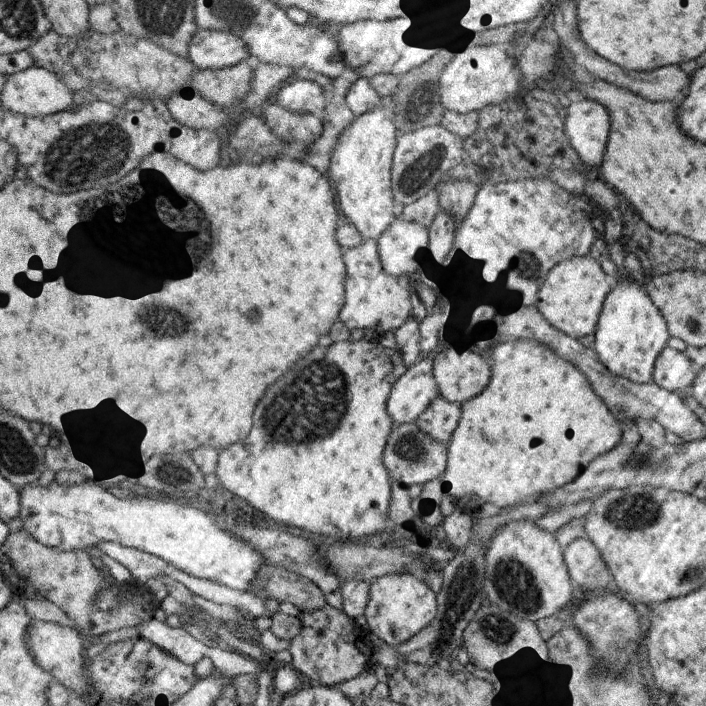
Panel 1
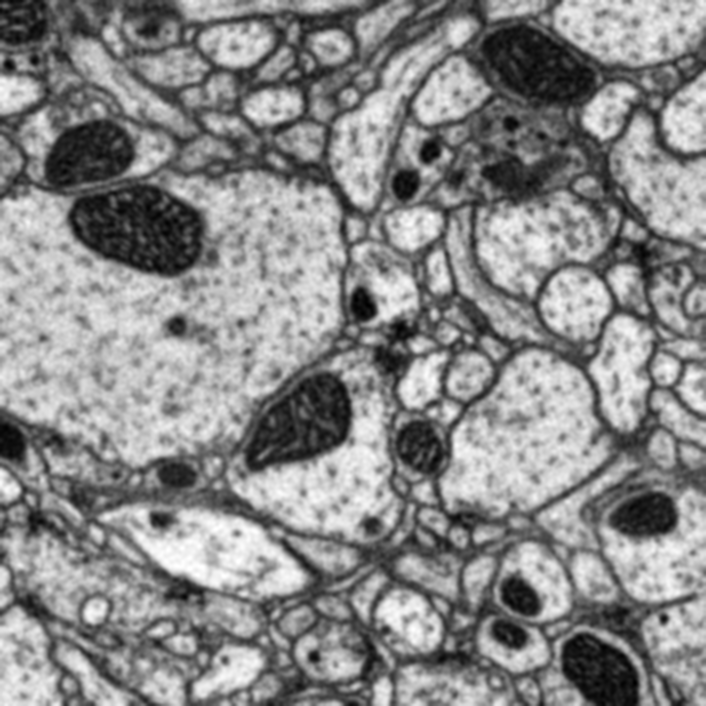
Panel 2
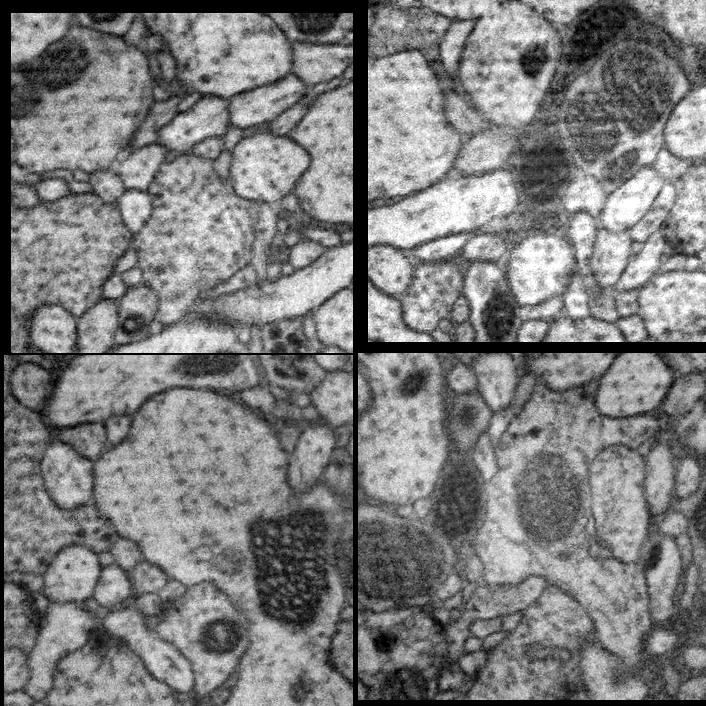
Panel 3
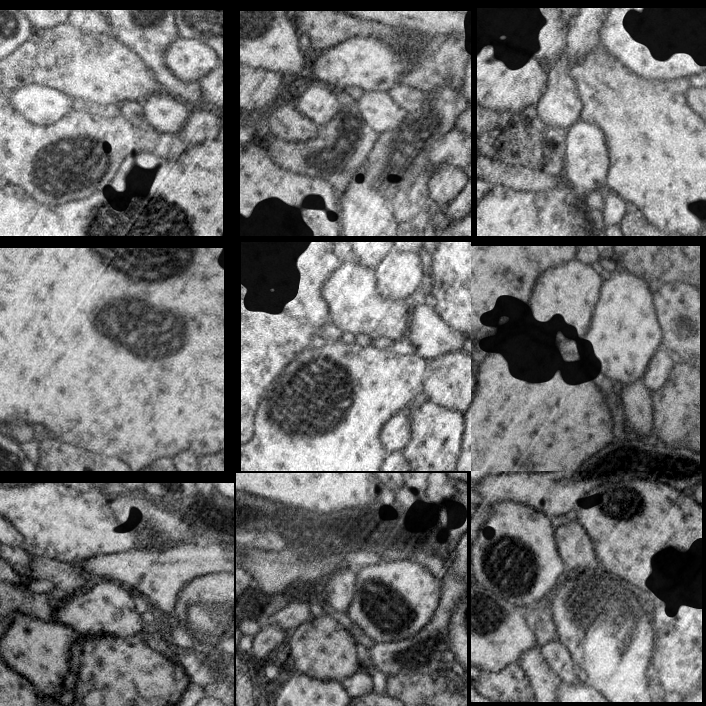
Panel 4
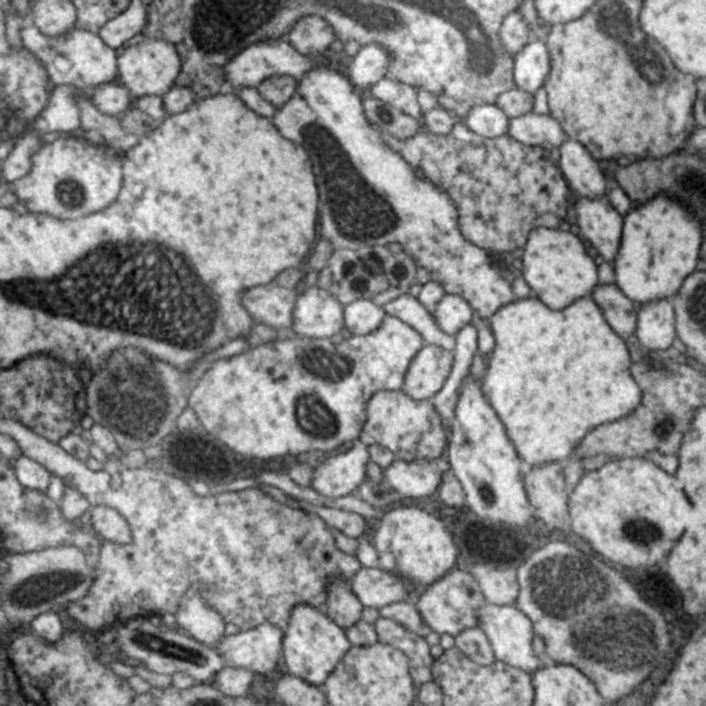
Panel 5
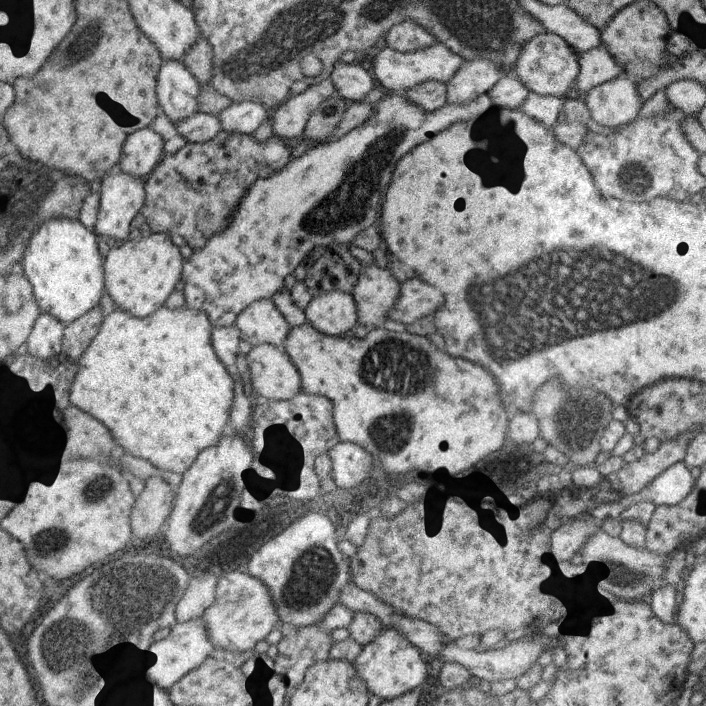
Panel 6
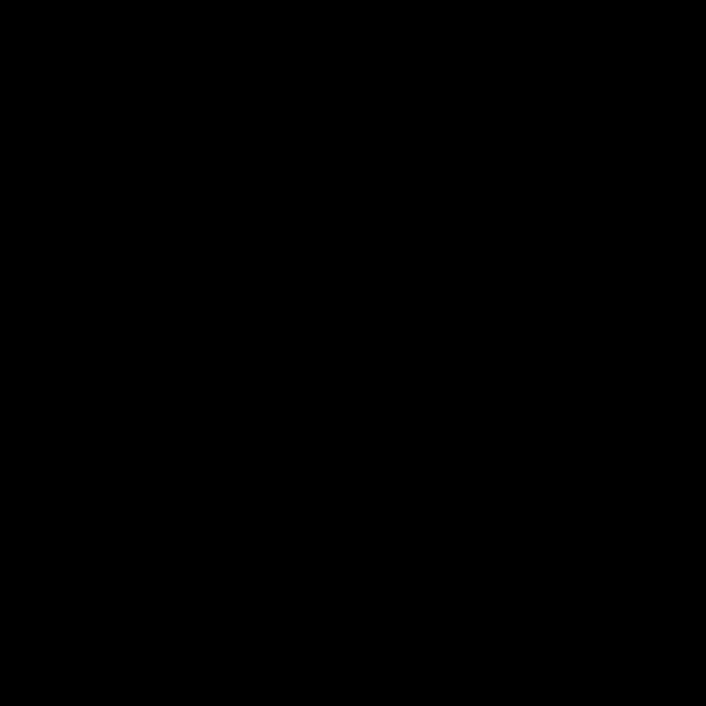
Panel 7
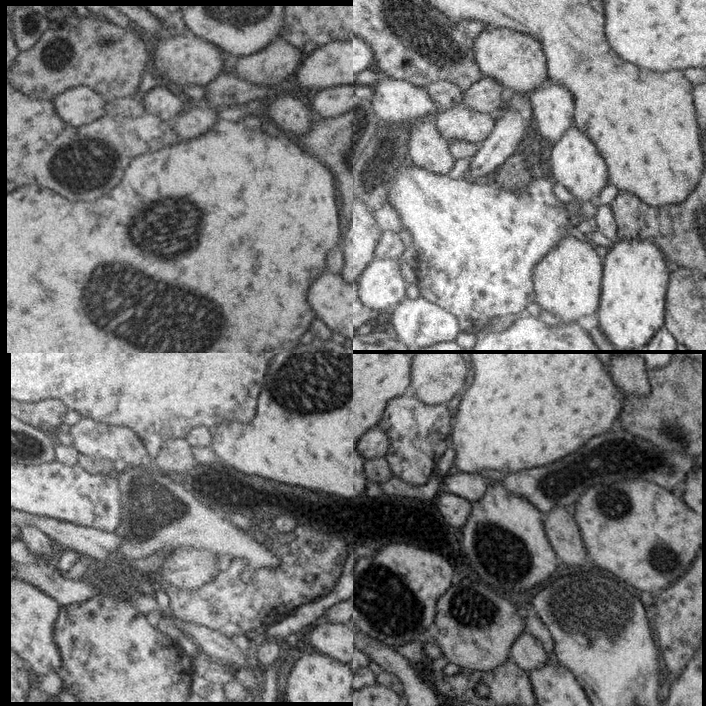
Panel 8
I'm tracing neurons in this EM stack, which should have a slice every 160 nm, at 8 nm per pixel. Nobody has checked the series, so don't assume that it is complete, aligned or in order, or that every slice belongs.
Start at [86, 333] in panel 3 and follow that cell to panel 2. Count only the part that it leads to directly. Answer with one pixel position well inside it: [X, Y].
[511, 320]

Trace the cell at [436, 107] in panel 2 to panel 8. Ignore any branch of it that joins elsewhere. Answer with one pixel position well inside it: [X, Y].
[517, 62]

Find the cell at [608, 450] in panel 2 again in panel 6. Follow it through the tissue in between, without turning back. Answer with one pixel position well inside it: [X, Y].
[153, 382]

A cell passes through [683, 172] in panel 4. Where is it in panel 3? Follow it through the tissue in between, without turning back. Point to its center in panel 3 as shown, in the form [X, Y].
[77, 108]

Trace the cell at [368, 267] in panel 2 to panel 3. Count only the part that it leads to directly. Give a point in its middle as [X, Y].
[308, 459]

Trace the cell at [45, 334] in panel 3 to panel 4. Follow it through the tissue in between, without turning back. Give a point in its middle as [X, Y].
[319, 104]

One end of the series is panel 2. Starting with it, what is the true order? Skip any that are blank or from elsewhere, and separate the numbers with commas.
2, 1, 4, 8, 6, 5, 3

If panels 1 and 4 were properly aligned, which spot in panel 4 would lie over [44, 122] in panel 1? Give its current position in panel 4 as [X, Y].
[31, 132]

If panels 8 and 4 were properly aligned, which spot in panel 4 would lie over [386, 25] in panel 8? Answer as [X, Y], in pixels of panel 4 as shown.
[391, 40]

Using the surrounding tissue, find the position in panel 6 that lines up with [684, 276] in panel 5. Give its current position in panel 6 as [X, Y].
[21, 276]

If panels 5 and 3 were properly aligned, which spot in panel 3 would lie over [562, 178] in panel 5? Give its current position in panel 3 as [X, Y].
[183, 161]

